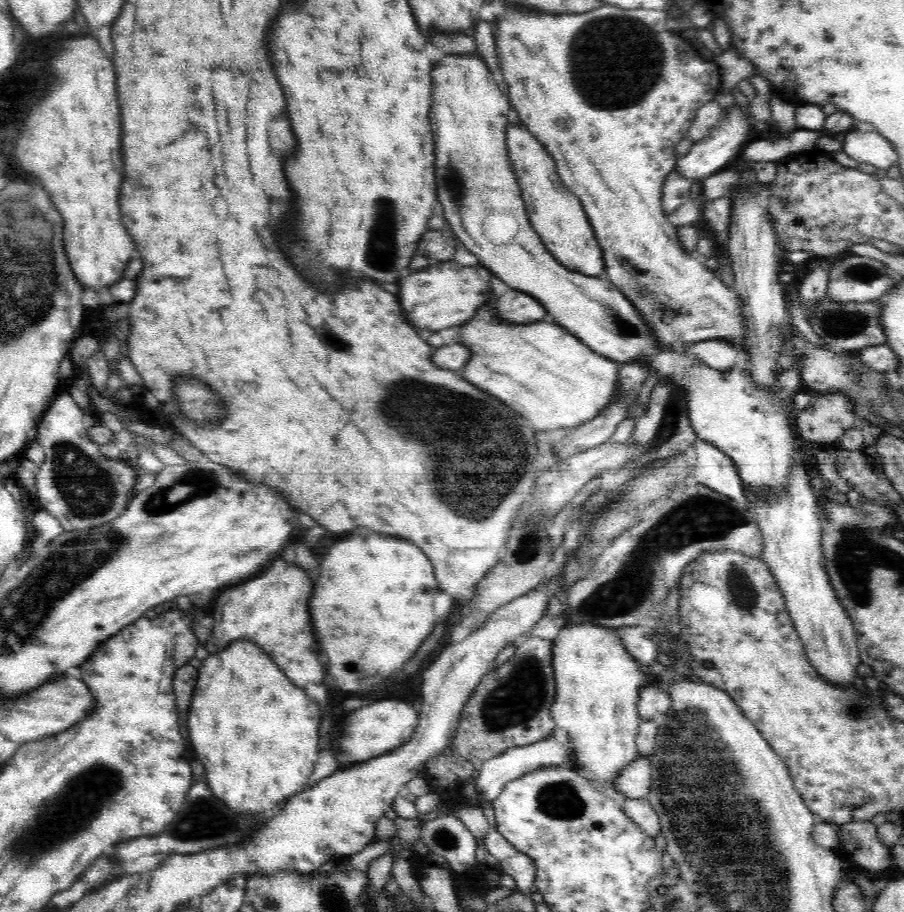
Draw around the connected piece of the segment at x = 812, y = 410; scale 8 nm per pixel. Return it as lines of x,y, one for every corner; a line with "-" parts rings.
841,393
813,398
806,410
798,413
796,428
801,439
834,447
840,437
857,427
859,420
852,401

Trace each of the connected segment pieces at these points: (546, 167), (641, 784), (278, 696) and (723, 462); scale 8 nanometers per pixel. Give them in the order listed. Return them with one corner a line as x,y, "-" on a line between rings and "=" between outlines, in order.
518,123
508,124
506,144
512,171
518,179
522,201
526,205
528,220
540,235
548,252
572,272
603,276
604,257
595,230
592,229
580,200
560,180
552,155
526,127
=
638,755
628,763
613,780
613,786
628,798
645,798
651,789
650,761
647,756
=
236,640
226,650
220,650
216,654
210,654
202,662
200,676
198,676
196,686
194,686
194,692
192,693
187,713
187,725
191,742
190,747
196,752
199,762
205,768
204,779
208,783
208,787
210,787
212,793
218,796
224,804
228,804
230,808
234,808
238,812
267,814
271,812
271,809
276,804
282,803
284,806
292,795
302,792
304,788
308,788
306,779
312,774
314,764
318,760
318,738
320,738
318,732
320,732
320,722
322,722
324,712
324,707
318,702
312,701
302,687
292,684
288,676
280,671
280,667
276,665
276,662
270,657
270,654
266,654
264,650
260,650
260,646
256,646
256,644
248,642
248,640
=
704,440
696,442
695,478
716,492
744,501
743,482
734,462
719,448

